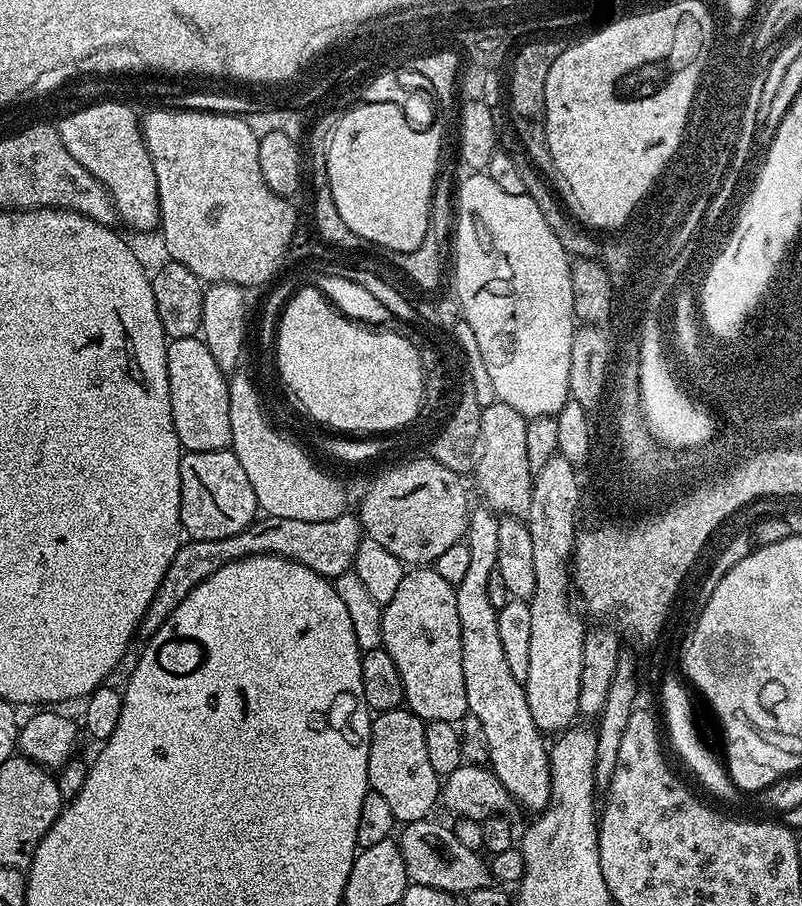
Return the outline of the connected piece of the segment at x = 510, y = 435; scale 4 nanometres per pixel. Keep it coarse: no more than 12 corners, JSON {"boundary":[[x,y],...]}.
{"boundary":[[514,406],[481,416],[474,477],[493,513],[523,517],[534,474],[528,420]]}

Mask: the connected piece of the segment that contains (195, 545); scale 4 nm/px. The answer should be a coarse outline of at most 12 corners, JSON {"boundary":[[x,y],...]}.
{"boundary":[[265,515],[230,538],[185,539],[146,614],[147,642],[214,570],[284,556],[335,578],[362,525]]}

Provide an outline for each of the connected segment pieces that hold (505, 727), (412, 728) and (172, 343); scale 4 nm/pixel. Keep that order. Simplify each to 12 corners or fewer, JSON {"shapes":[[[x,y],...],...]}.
{"shapes":[[[500,521],[469,523],[455,585],[469,713],[513,799],[551,800],[549,745],[510,674],[490,574]],[[375,713],[368,786],[401,825],[429,819],[442,778],[425,721]],[[203,339],[168,341],[184,452],[231,445],[229,377]]]}

